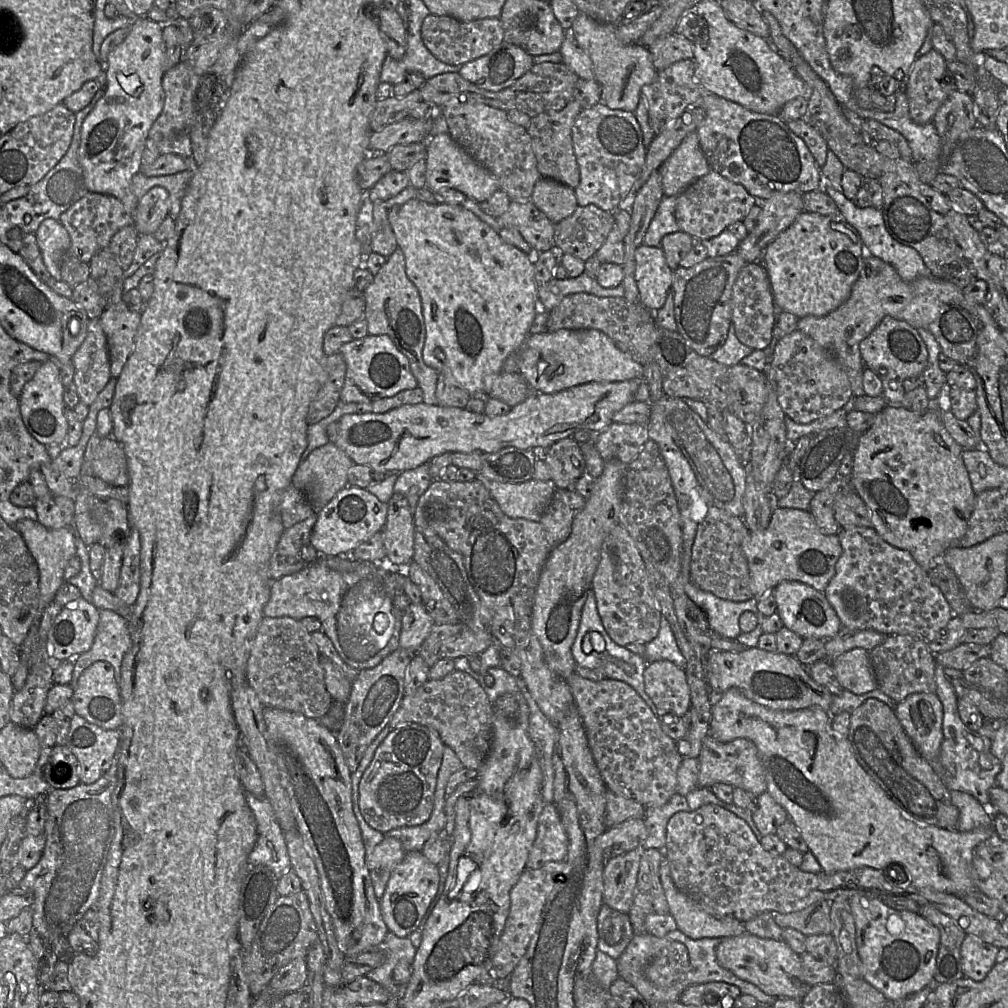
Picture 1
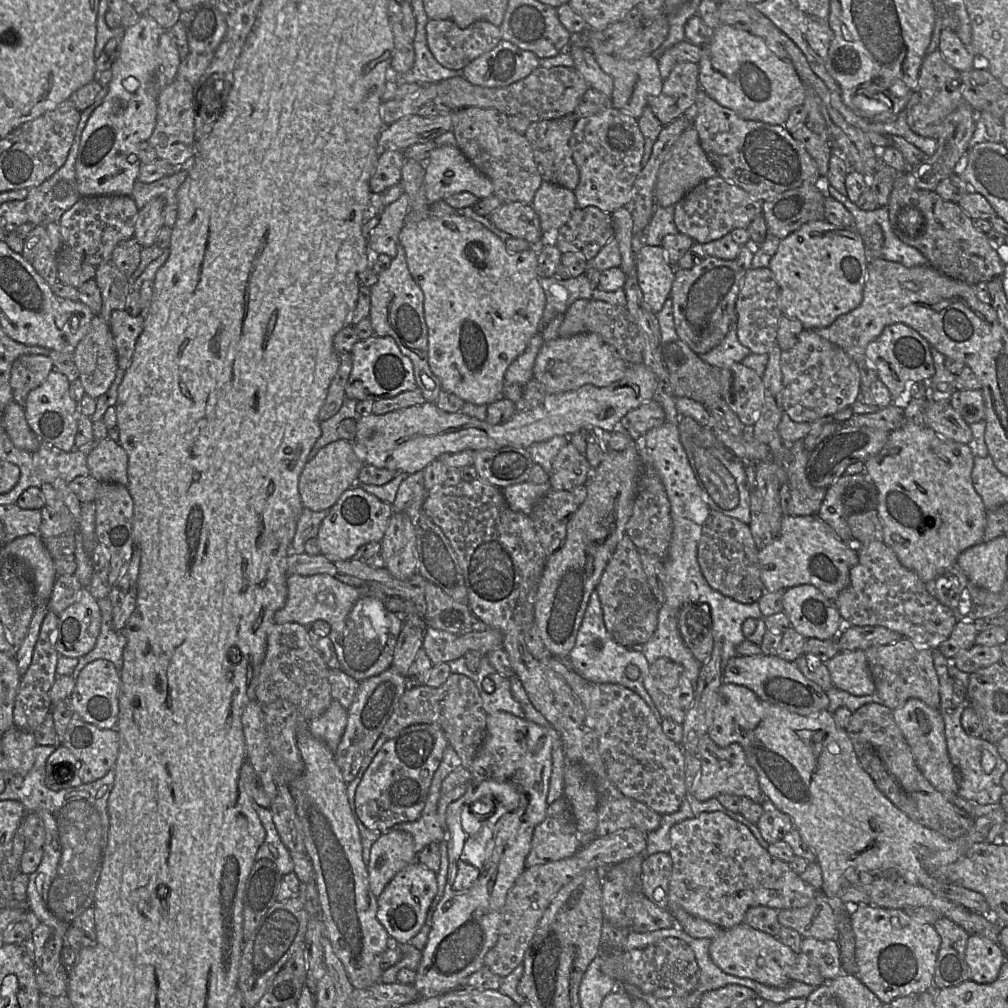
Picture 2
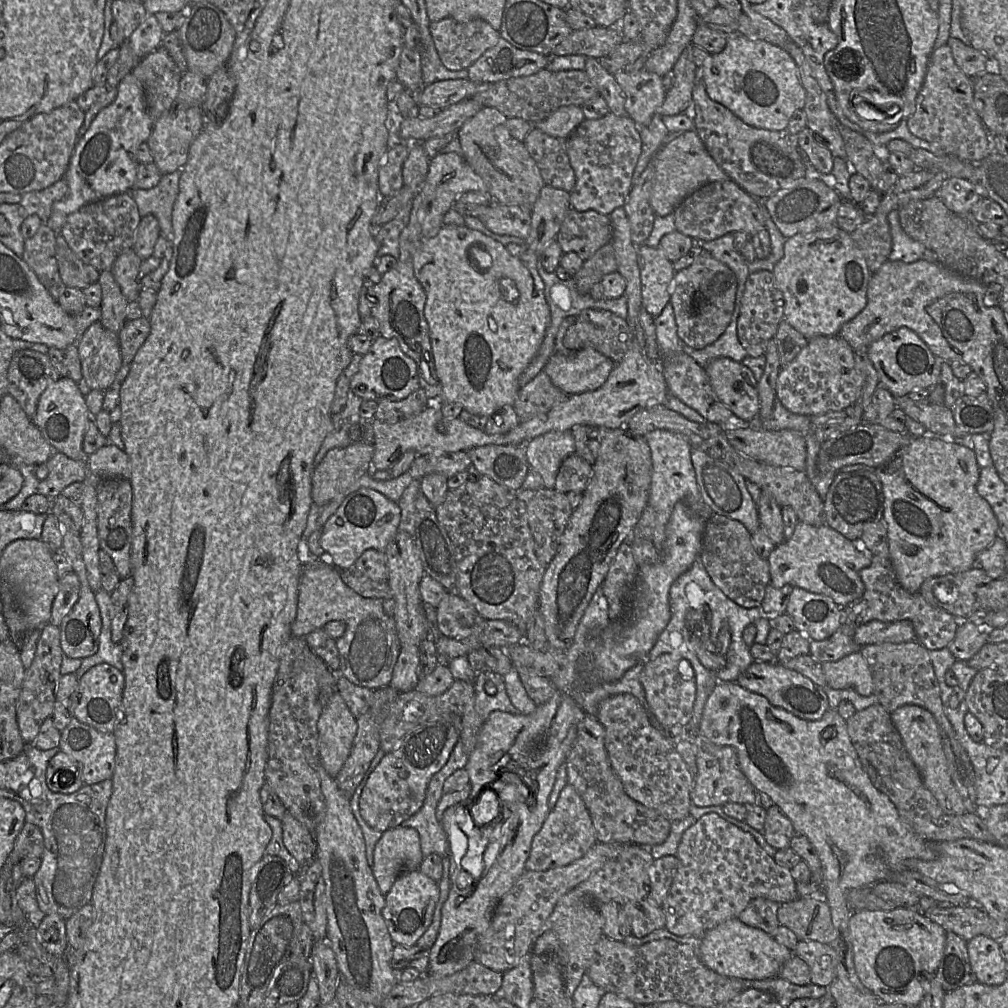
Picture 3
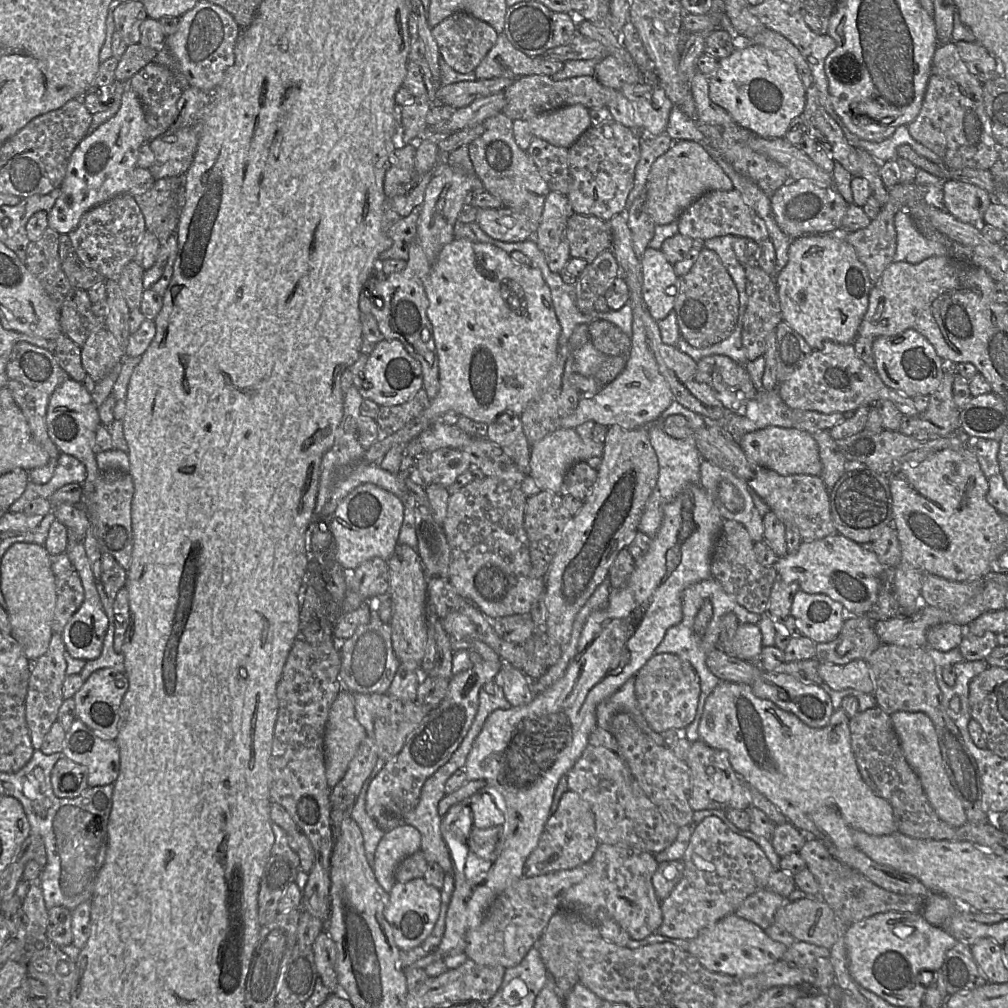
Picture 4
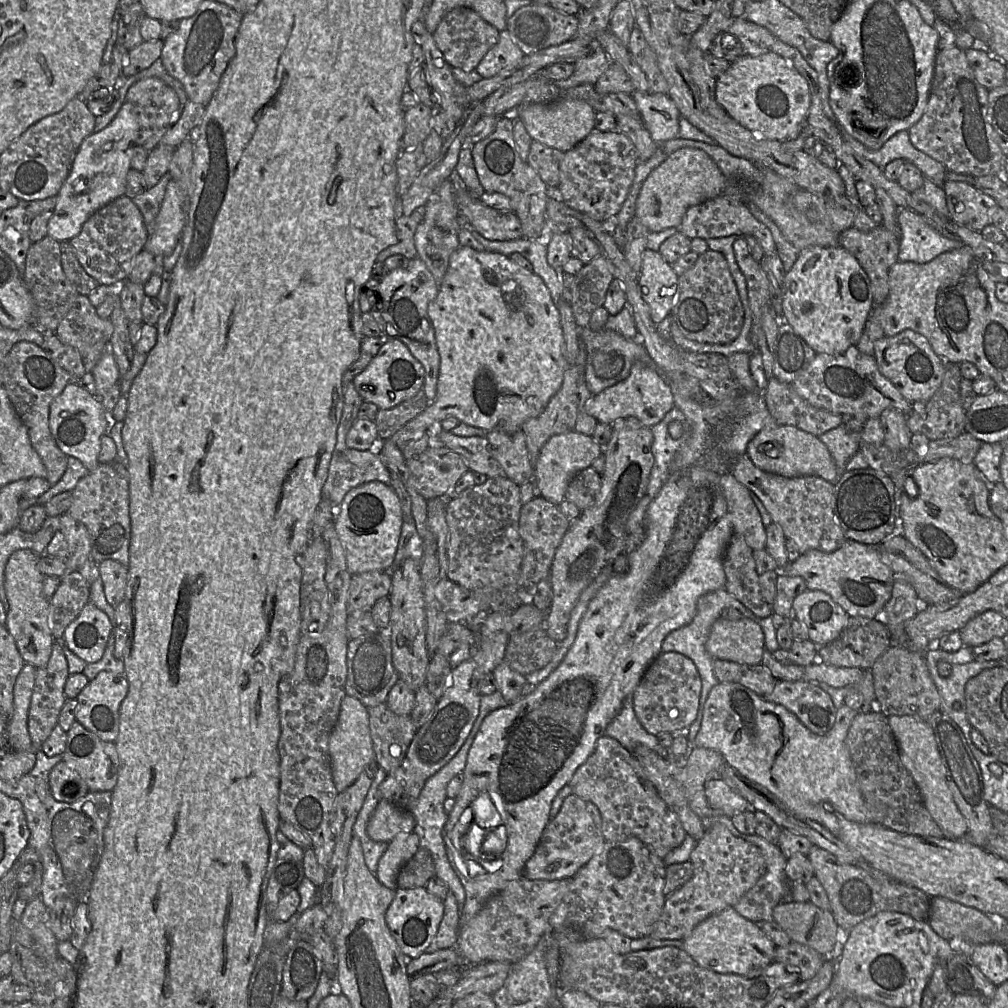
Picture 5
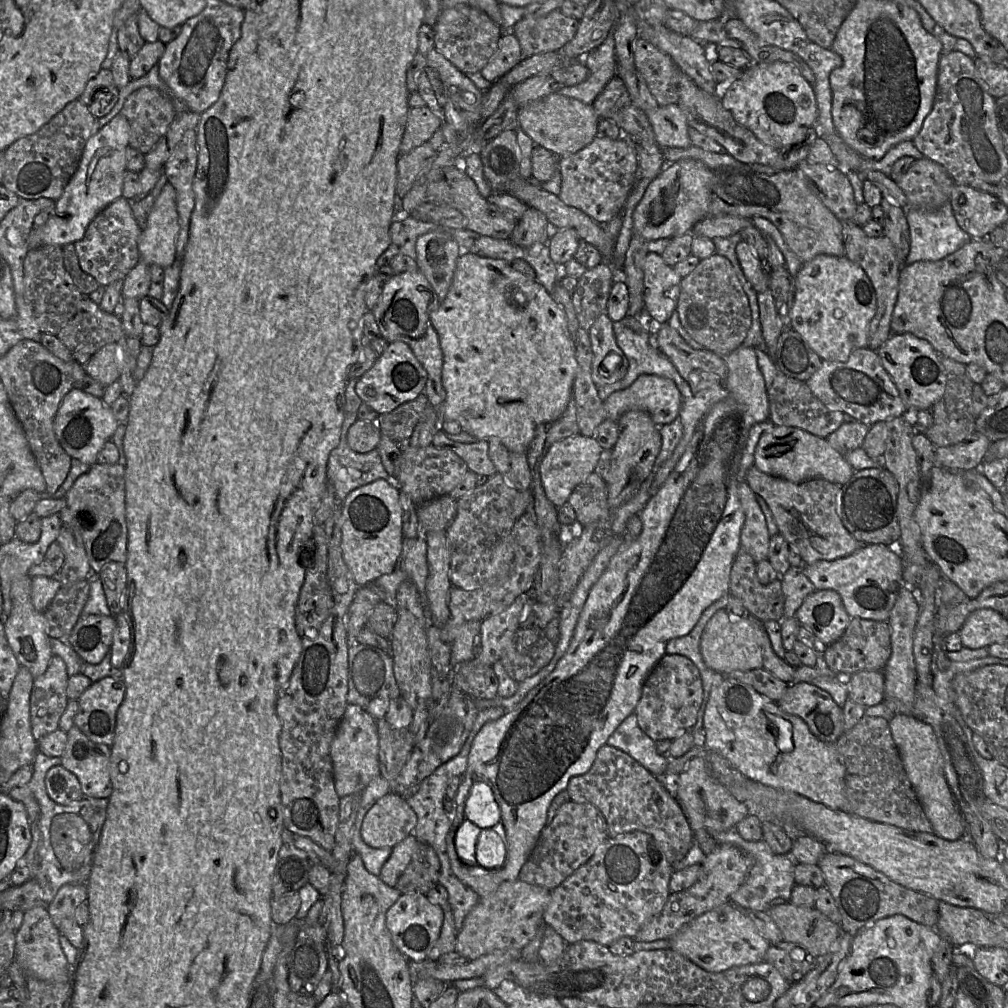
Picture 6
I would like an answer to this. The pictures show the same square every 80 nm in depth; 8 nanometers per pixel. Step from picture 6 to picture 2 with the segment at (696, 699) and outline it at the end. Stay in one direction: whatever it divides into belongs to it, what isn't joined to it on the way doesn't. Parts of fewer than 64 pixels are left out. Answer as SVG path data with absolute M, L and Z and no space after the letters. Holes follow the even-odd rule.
M666 657L658 658L649 665L643 684L661 716L682 725L695 691L684 667Z

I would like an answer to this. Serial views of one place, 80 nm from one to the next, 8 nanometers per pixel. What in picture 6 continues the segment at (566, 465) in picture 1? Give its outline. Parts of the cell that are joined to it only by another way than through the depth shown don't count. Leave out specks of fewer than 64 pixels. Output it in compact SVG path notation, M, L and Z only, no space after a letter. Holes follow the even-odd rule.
M592 472L572 491L568 502L576 513L576 520L584 527L603 518L610 518L607 498L606 482L596 472Z

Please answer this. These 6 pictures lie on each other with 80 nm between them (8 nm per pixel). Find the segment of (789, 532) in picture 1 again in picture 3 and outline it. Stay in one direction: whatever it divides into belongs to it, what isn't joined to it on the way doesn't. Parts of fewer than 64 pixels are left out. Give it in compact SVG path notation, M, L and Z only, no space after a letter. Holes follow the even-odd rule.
M799 521L792 536L776 545L768 557L770 584L780 588L786 584L829 596L839 606L859 600L864 593L860 571L868 567L873 554L858 551L852 541L827 524L812 526Z

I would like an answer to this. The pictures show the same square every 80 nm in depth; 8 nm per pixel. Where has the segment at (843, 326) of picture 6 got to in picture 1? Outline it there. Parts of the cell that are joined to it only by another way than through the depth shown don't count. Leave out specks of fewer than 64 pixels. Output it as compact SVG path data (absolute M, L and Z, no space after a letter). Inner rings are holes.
M803 211L787 229L766 246L762 263L769 276L774 301L781 311L794 314L797 318L809 315L822 317L837 309L849 298L853 284L863 268L865 254L867 253L858 232L841 214L825 216Z

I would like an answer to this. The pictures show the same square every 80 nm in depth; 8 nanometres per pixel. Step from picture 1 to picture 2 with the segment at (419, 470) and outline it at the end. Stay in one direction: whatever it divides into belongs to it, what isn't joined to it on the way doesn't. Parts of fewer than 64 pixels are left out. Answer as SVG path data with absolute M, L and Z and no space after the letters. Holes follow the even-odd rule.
M423 471L409 474L399 485L396 498L392 503L393 512L405 513L413 523L419 516L427 492Z

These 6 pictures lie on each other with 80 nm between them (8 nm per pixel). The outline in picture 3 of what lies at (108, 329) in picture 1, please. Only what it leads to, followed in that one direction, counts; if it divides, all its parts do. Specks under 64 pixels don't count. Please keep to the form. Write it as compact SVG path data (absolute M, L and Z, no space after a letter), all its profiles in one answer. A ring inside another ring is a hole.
M144 316L127 320L118 333L122 364L130 365L151 330L150 321Z

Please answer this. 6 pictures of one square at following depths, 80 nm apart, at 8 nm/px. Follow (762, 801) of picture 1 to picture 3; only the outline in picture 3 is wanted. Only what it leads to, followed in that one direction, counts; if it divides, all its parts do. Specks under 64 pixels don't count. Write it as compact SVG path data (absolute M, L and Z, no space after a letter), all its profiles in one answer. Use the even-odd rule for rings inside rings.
M771 804L766 809L766 818L762 834L770 846L776 850L790 847L796 834L793 824L777 805Z

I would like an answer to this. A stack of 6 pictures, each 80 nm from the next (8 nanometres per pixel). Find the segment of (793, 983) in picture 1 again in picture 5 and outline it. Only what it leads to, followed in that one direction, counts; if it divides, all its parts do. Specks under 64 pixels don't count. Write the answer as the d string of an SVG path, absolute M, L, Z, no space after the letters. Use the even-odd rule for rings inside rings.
M727 907L700 922L682 942L682 949L699 966L722 974L746 975L764 967L774 960L776 949L774 942L755 922L741 916L733 907Z

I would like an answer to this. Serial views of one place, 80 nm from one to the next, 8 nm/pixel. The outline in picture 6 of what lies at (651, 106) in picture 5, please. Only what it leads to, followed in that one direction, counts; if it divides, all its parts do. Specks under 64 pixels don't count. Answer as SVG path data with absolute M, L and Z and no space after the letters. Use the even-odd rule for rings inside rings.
M677 104L659 106L644 112L660 148L688 148L693 145L688 135L689 125L686 116Z

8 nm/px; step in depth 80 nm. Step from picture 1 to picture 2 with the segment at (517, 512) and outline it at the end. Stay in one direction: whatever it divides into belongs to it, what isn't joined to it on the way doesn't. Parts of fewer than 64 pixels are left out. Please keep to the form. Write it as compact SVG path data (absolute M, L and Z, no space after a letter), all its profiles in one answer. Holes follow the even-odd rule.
M526 481L501 490L511 510L529 515L534 504L551 488L549 481L541 484Z

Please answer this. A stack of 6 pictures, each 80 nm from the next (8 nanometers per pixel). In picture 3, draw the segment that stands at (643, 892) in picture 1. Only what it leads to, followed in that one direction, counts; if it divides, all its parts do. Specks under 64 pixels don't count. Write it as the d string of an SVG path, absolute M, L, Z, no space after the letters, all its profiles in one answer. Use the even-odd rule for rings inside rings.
M668 855L654 859L648 870L650 896L658 906L662 906L677 873L679 860Z

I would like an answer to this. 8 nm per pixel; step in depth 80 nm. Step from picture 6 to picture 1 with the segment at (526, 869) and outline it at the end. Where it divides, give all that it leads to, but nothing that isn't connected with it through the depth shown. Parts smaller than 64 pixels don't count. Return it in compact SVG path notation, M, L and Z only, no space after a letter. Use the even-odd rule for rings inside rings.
M545 804L526 868L538 869L549 862L565 861L567 852L568 837L558 809L554 804Z

